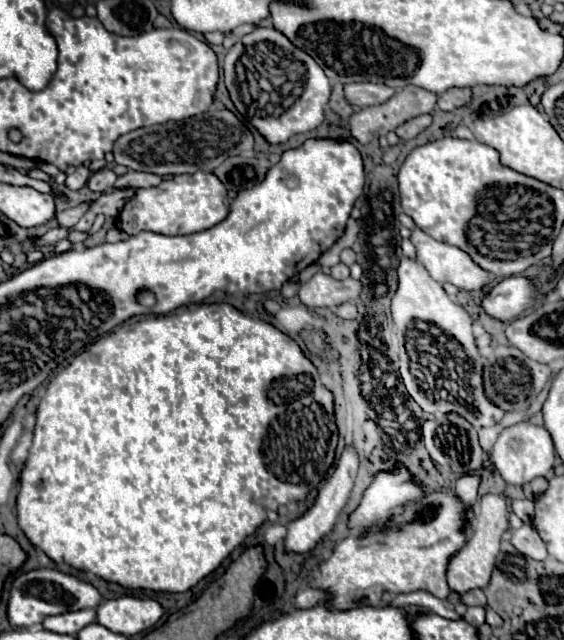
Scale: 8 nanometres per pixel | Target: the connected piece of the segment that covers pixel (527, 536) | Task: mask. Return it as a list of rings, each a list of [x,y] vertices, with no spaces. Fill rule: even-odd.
[[[524,524],[518,530],[512,530],[510,542],[516,546],[518,552],[522,552],[524,556],[530,556],[534,560],[544,560],[548,556],[542,538],[538,536],[538,532],[530,524]]]

